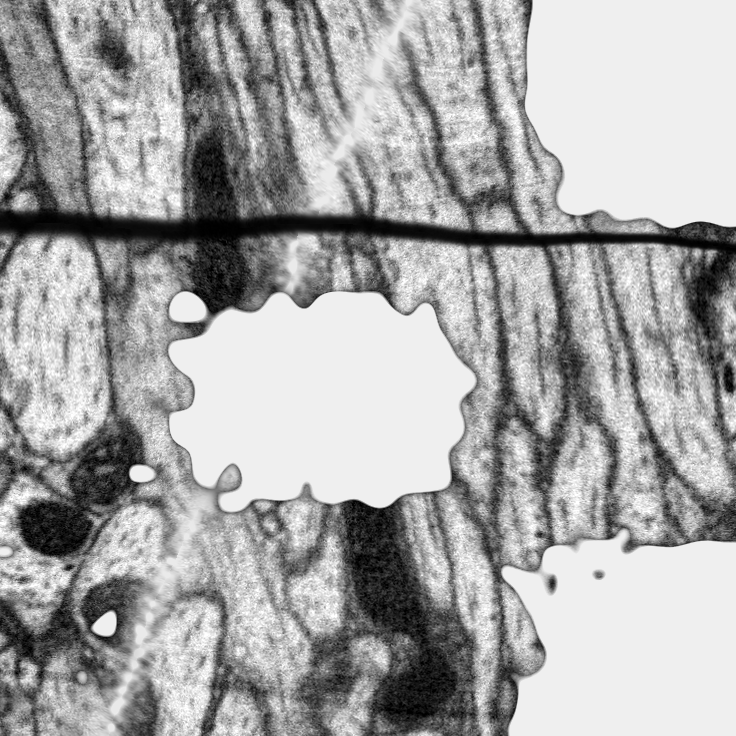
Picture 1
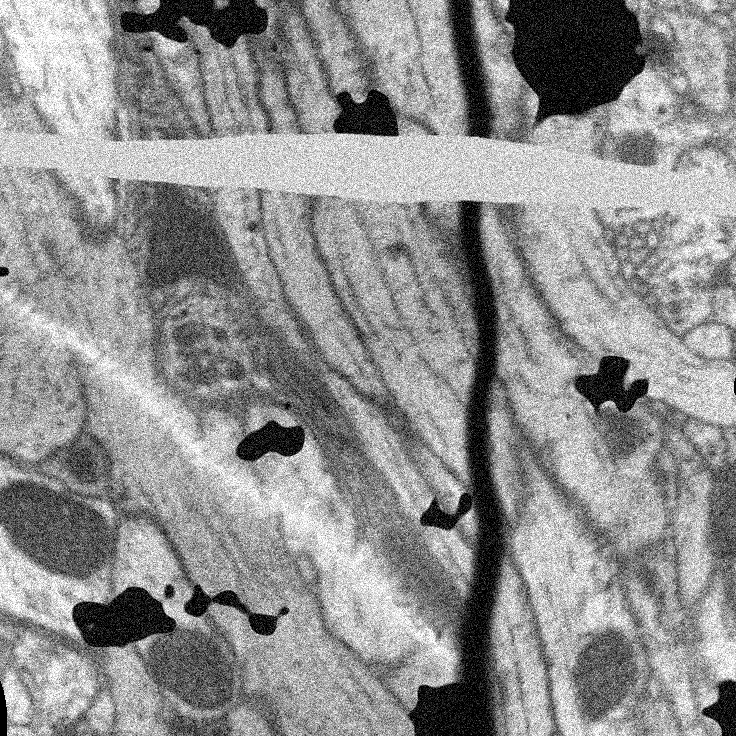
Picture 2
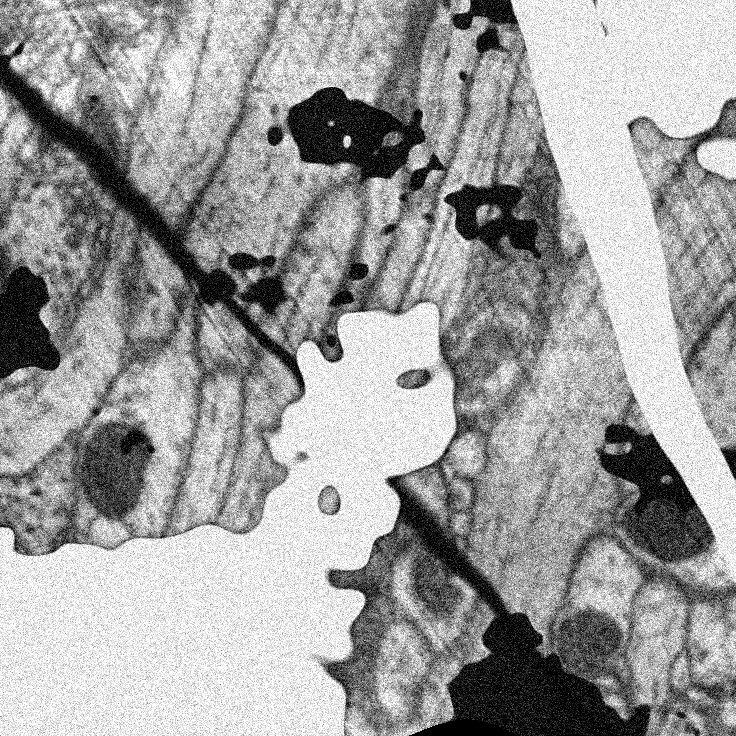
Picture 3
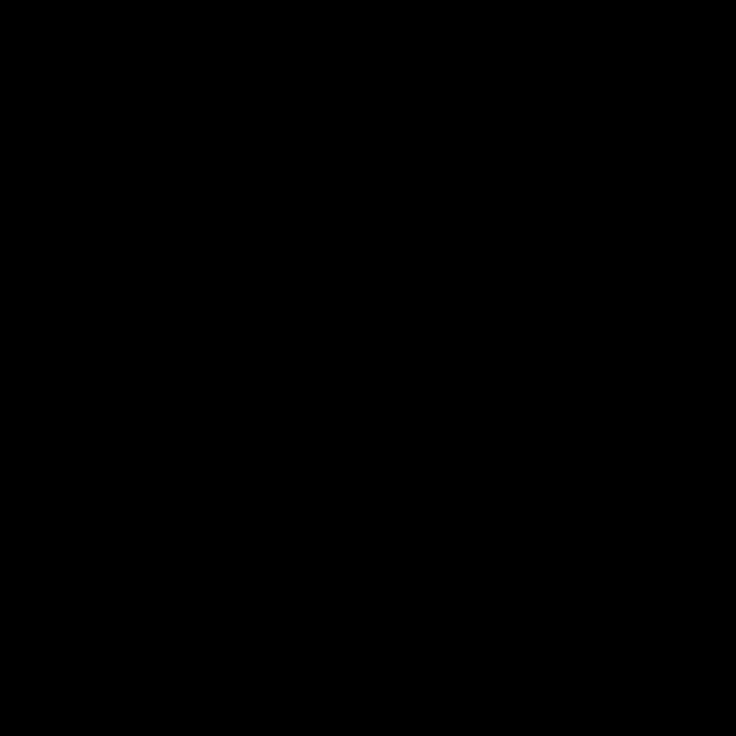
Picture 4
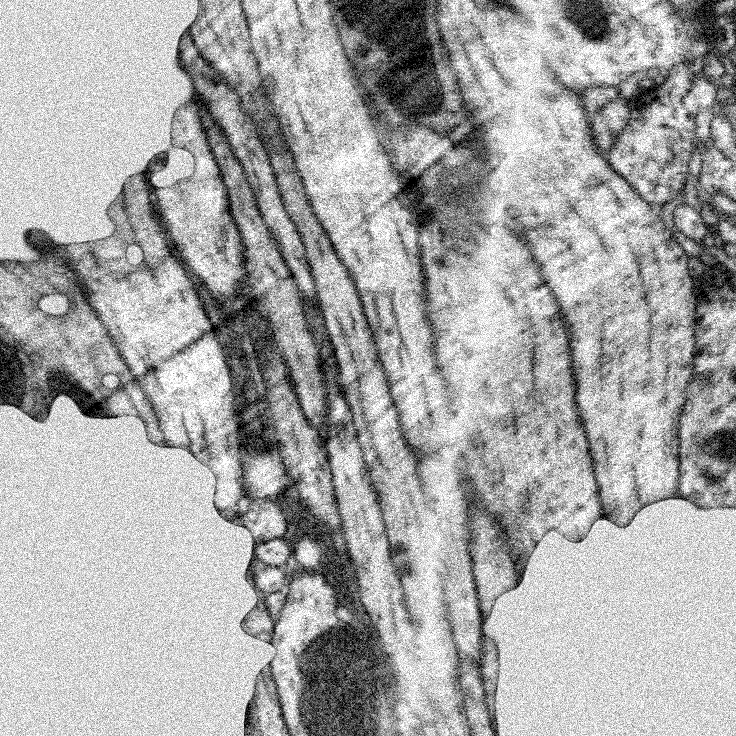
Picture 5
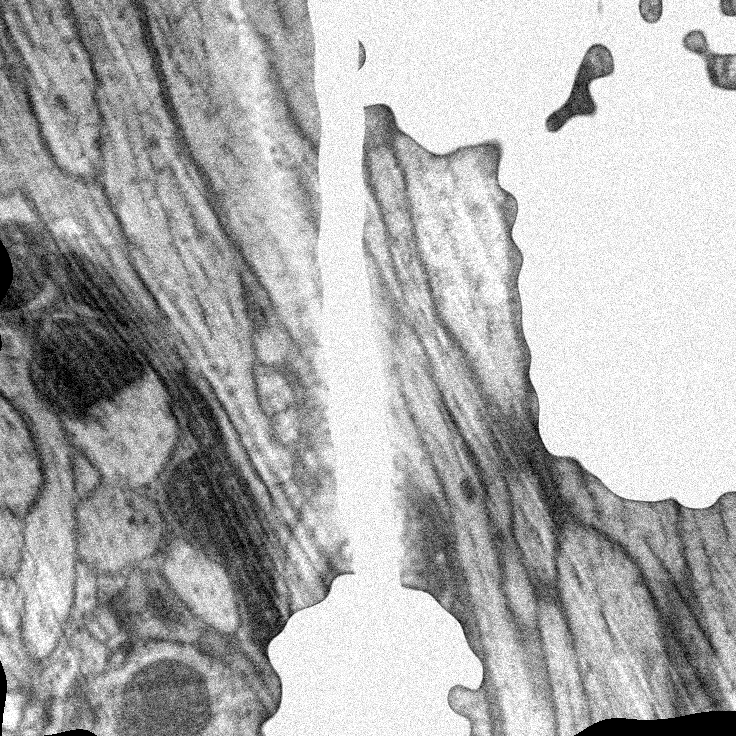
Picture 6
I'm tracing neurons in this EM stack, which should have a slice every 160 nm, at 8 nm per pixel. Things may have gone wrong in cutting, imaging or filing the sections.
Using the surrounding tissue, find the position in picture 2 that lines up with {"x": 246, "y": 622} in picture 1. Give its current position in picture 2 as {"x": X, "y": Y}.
{"x": 326, "y": 689}

